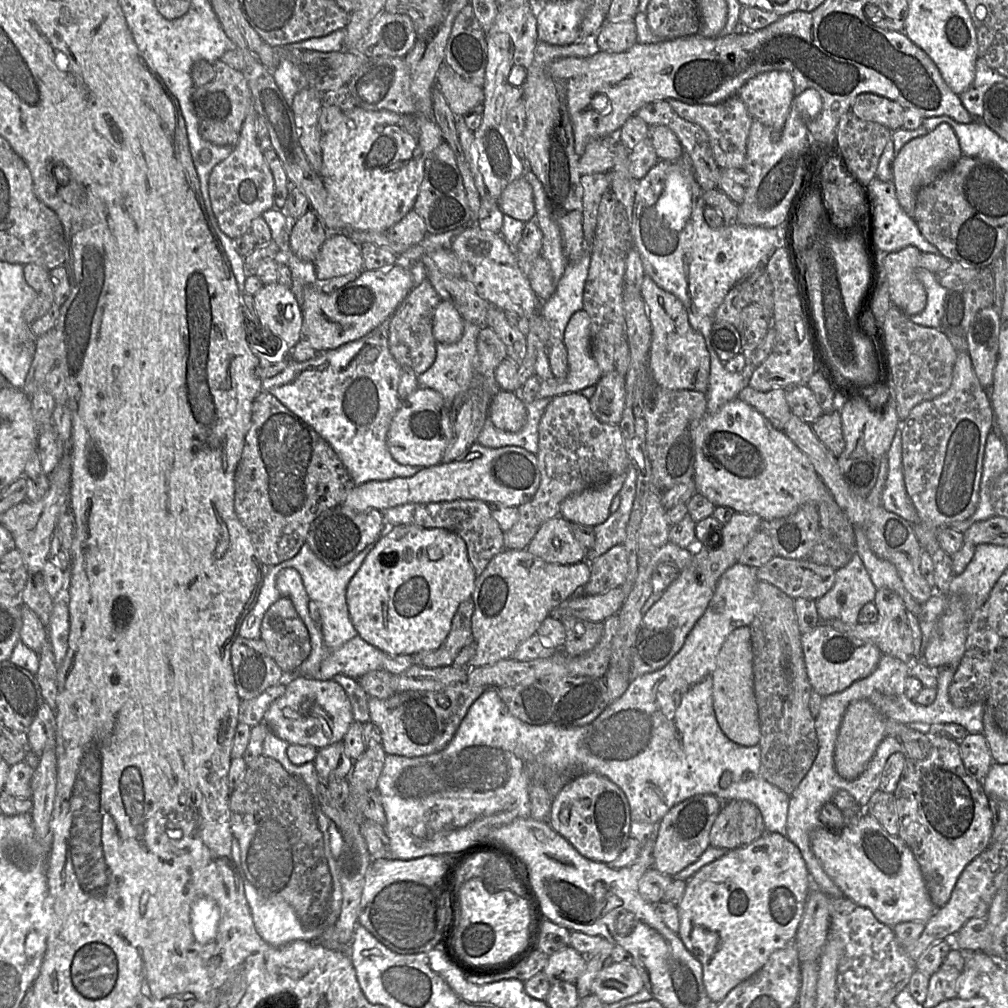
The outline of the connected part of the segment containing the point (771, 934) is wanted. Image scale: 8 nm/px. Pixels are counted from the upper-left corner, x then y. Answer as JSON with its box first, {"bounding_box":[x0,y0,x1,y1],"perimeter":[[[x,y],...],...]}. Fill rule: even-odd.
{"bounding_box":[677,833,811,1005],"perimeter":[[[764,833],[749,845],[729,850],[724,856],[702,867],[687,881],[682,900],[677,905],[678,936],[701,963],[703,984],[714,1005],[761,969],[774,951],[791,944],[810,889],[811,878],[799,849],[778,833]]]}

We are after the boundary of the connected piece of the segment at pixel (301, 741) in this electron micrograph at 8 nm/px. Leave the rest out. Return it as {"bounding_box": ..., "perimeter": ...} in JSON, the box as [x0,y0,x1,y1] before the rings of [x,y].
{"bounding_box":[263,677,354,749],"perimeter":[[[295,677],[286,682],[285,693],[271,703],[263,722],[277,737],[289,744],[310,745],[321,749],[343,741],[354,717],[347,694],[333,679]]]}

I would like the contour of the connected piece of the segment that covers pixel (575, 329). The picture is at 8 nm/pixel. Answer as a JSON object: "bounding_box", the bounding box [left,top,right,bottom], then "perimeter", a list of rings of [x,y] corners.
{"bounding_box":[537,310,602,399],"perimeter":[[[584,310],[571,316],[563,338],[568,355],[568,374],[564,379],[541,380],[537,399],[578,393],[601,379],[602,373],[591,352],[590,324],[590,317]]]}

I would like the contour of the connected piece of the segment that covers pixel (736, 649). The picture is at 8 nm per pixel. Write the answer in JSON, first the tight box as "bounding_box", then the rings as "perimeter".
{"bounding_box":[713,626,760,747],"perimeter":[[[747,626],[735,629],[718,654],[713,674],[713,708],[720,729],[730,741],[744,747],[759,744],[760,722],[754,692],[753,652]]]}

